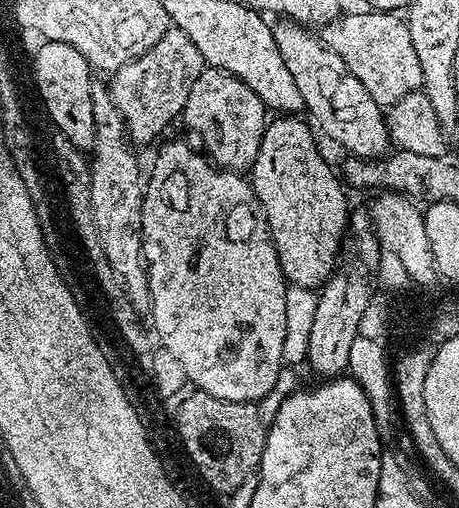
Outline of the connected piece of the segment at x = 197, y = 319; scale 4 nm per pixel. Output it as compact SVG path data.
M169 140L157 152L153 169L148 169L144 181L143 226L141 227L141 253L149 279L151 328L161 339L160 347L171 353L179 366L183 366L185 379L196 391L206 392L227 402L258 402L275 386L283 367L283 342L286 333L287 281L279 266L277 248L269 233L269 223L263 206L255 194L252 183L242 173L218 168L204 151L196 152L185 140Z

